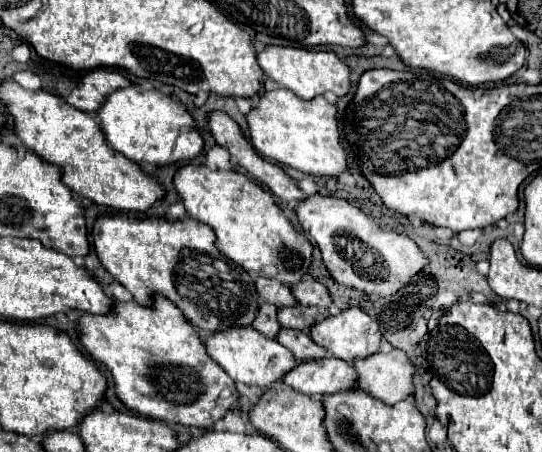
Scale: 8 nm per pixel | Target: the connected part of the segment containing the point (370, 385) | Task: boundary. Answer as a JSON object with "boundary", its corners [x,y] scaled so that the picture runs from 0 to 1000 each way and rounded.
{"boundary":[[[725,770],[721,779],[696,779],[677,792],[655,792],[659,854],[714,894],[732,894],[762,872],[758,832],[766,810],[744,774]]]}

